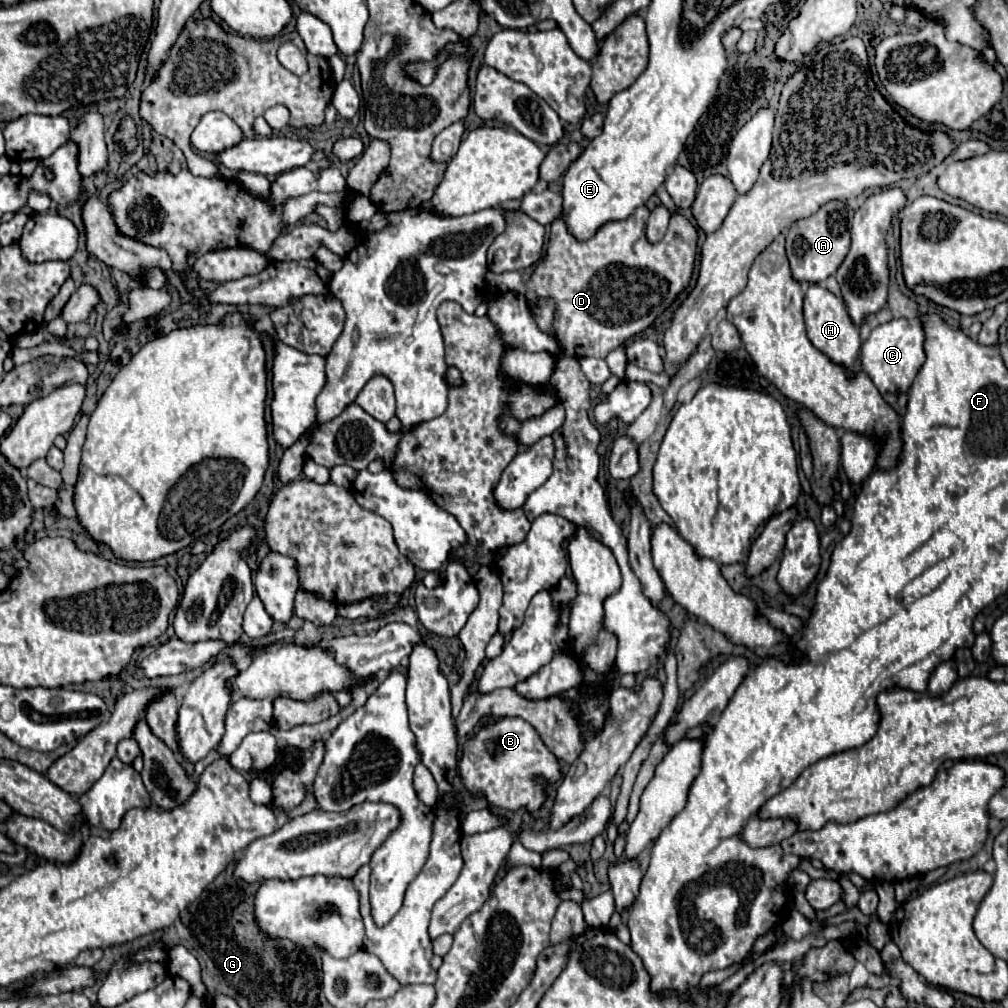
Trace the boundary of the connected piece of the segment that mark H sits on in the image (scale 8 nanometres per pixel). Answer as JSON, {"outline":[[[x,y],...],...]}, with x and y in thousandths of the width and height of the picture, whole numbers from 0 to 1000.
{"outline":[[[805,283],[801,293],[799,293],[799,322],[801,322],[803,338],[816,352],[820,352],[826,360],[834,362],[840,370],[850,368],[852,350],[854,350],[854,344],[856,344],[856,334],[852,332],[852,324],[844,318],[840,305],[834,297],[830,297],[824,289],[820,289],[813,283]]]}

